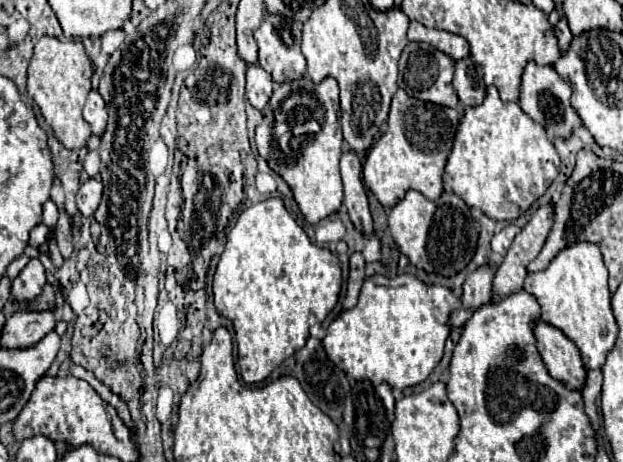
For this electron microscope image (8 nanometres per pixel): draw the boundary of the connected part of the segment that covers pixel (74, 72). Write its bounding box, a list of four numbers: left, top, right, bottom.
[27,37,91,149]

